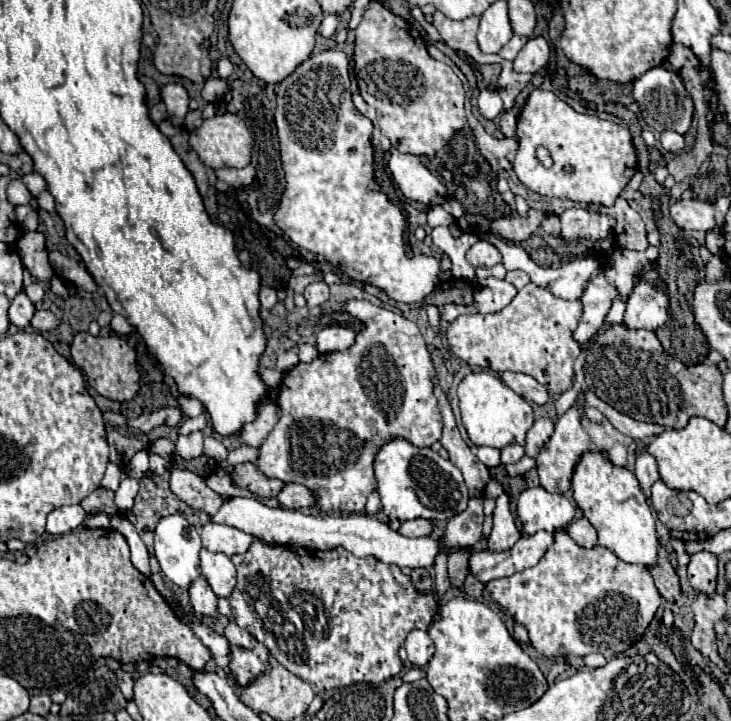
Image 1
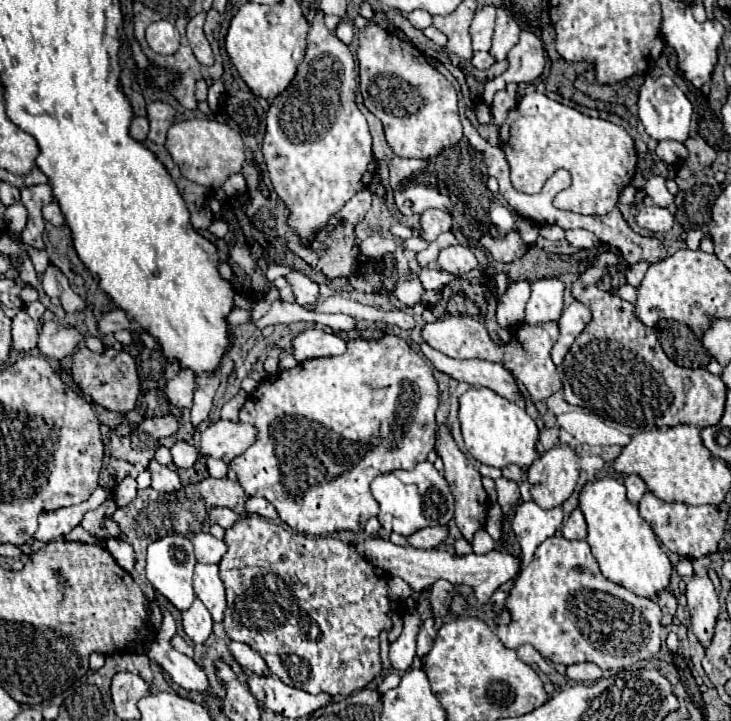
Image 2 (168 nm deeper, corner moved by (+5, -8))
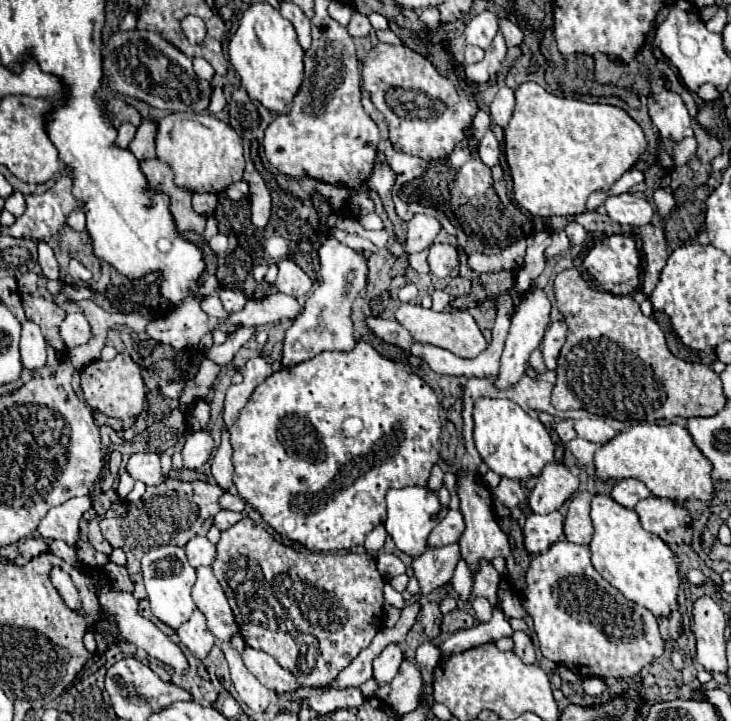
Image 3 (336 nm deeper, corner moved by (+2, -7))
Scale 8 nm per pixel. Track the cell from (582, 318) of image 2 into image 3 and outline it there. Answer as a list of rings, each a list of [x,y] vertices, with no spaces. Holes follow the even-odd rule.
[[[564,321],[552,323],[550,329],[544,333],[544,339],[540,343],[546,369],[556,369],[556,359],[558,359],[558,353],[562,349],[564,341],[566,341],[566,325],[564,325]]]

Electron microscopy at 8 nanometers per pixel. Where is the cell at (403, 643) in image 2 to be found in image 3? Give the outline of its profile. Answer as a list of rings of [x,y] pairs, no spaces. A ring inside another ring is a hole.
[[[392,643],[372,661],[372,679],[376,681],[376,697],[380,695],[380,685],[388,685],[398,673],[398,661],[402,661],[402,649]]]

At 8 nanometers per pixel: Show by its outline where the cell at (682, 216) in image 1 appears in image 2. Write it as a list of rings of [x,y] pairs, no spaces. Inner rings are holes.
[[[639,206],[637,208],[637,224],[653,234],[669,232],[675,226],[675,216],[667,208],[659,206]]]

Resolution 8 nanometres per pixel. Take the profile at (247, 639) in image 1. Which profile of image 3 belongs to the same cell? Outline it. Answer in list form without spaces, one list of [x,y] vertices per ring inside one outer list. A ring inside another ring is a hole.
[[[244,647],[242,649],[242,659],[244,665],[248,667],[248,671],[268,689],[276,691],[276,693],[292,693],[296,691],[300,685],[296,681],[296,677],[282,669],[276,659],[264,651],[256,651],[252,647]]]

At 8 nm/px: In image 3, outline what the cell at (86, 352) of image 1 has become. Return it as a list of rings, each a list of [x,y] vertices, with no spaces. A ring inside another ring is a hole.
[[[116,355],[112,361],[92,361],[82,369],[80,383],[88,407],[108,417],[130,419],[138,417],[144,409],[146,387],[140,375],[140,367],[130,359],[130,355]]]

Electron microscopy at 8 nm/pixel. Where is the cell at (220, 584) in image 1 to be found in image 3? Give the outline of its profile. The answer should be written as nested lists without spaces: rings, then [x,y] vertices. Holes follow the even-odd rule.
[[[198,567],[196,573],[198,573],[198,579],[192,587],[192,599],[196,607],[204,613],[208,629],[216,639],[232,641],[242,631],[238,629],[238,623],[234,619],[234,613],[228,605],[228,599],[218,579],[214,577],[210,567]]]

